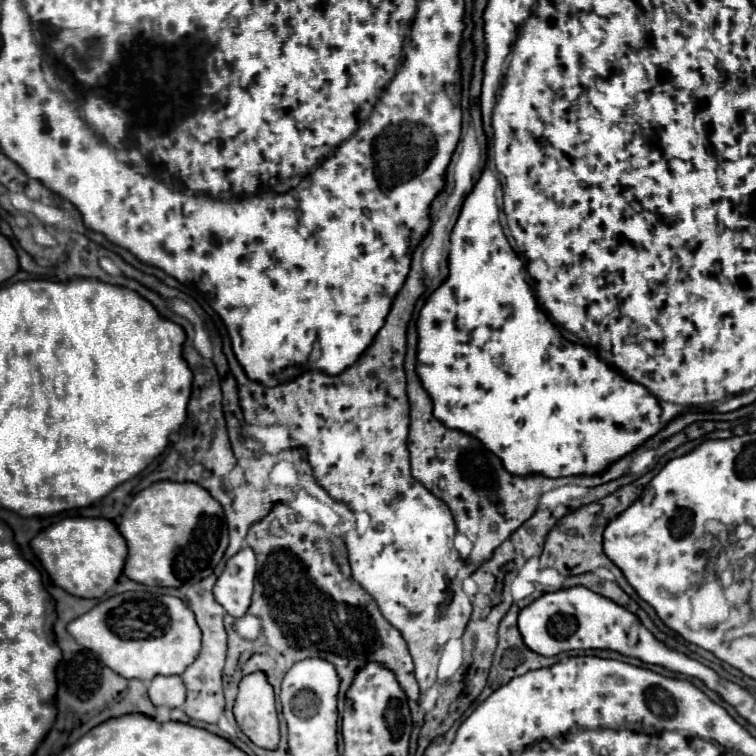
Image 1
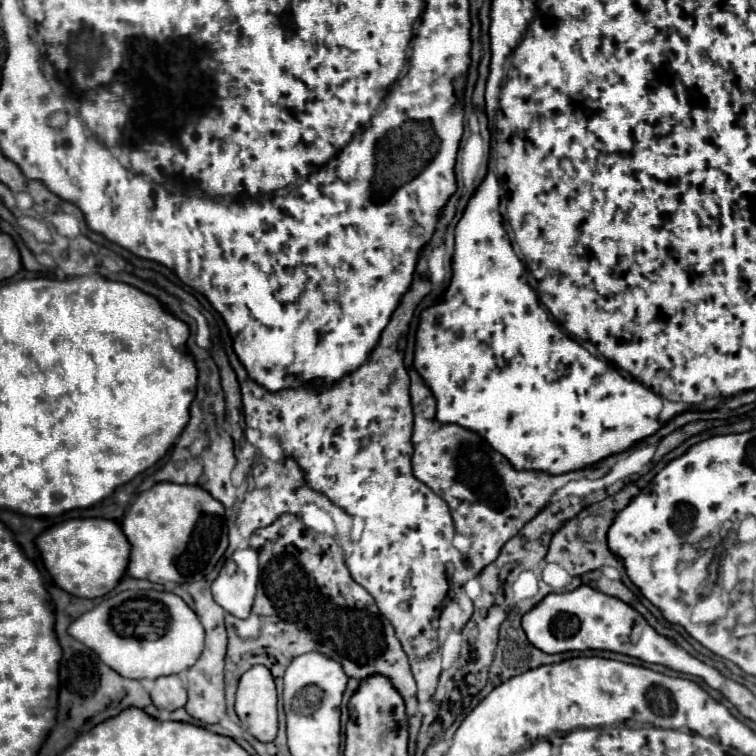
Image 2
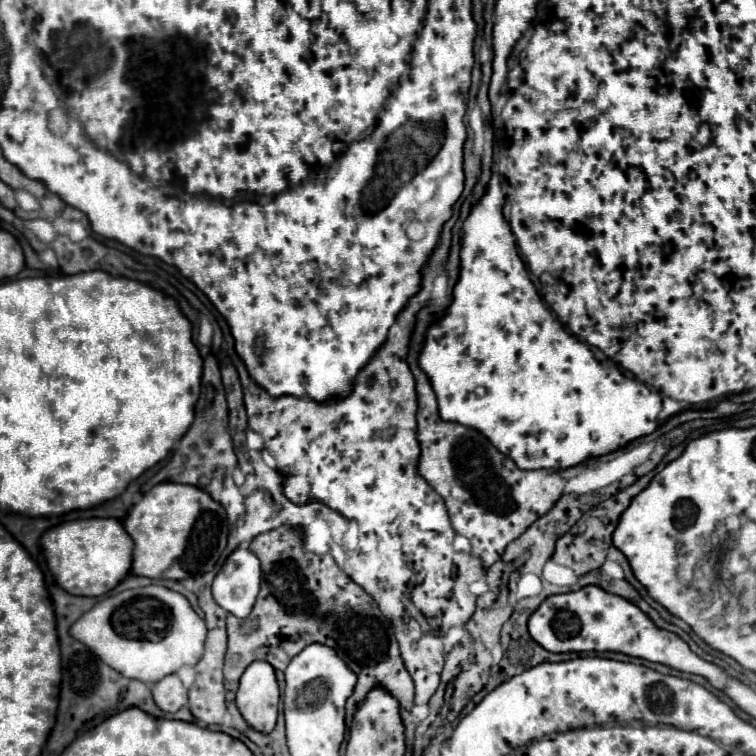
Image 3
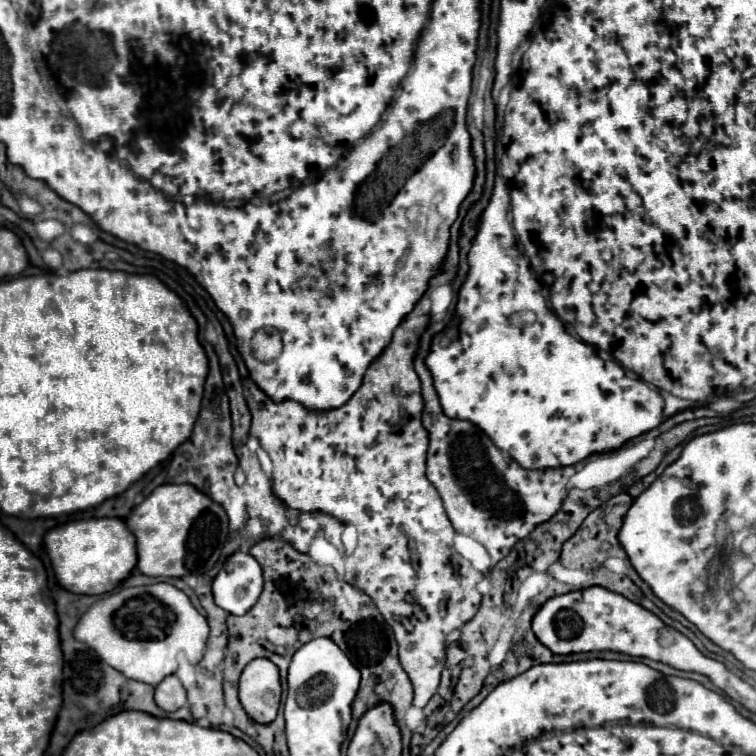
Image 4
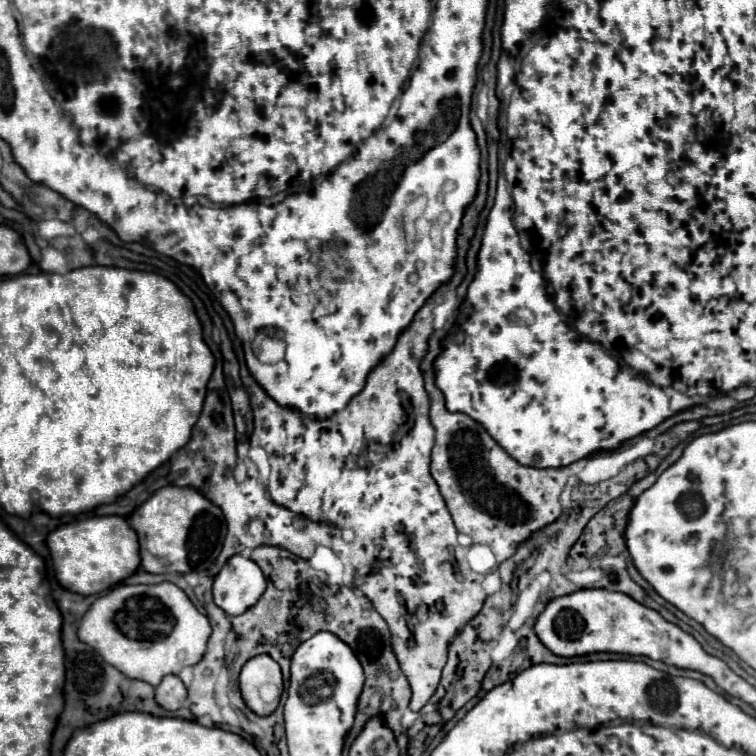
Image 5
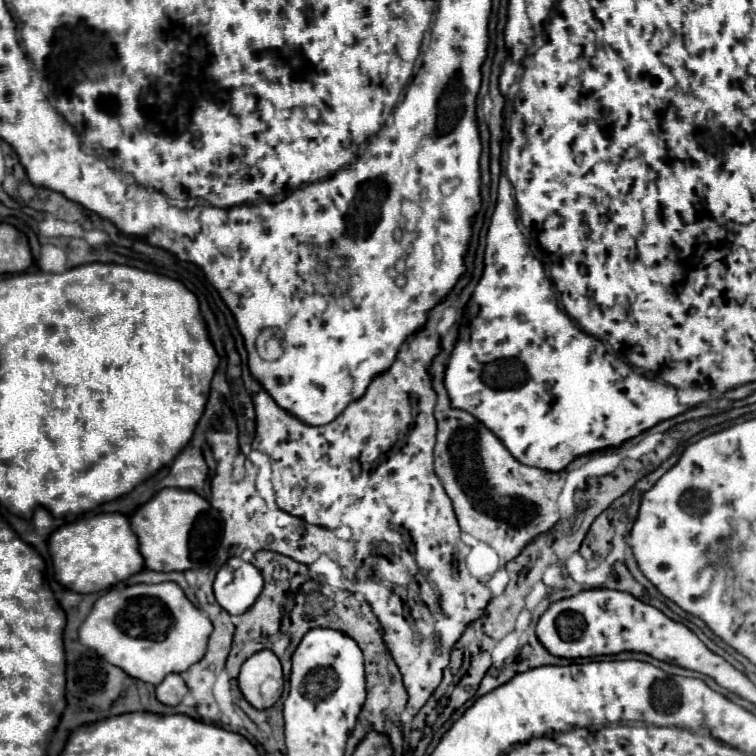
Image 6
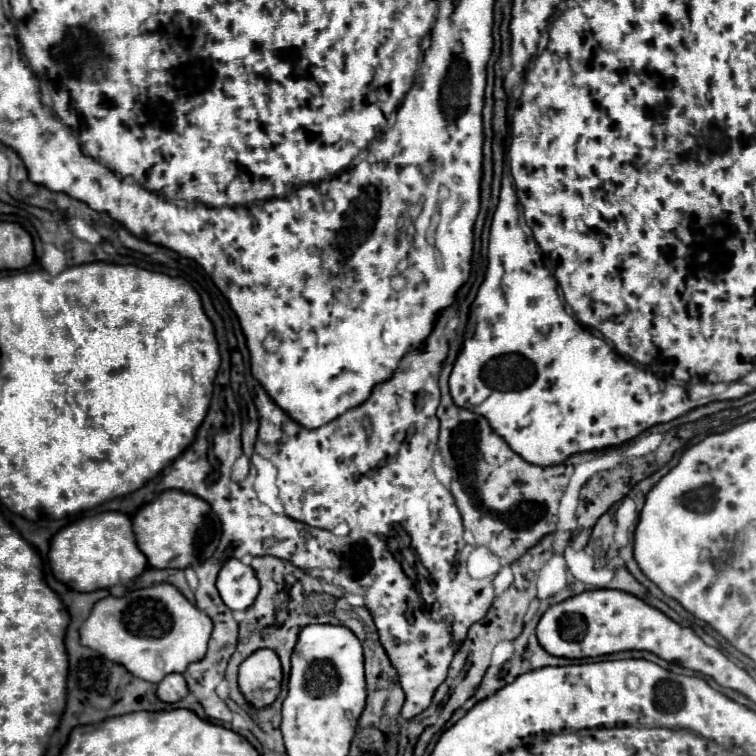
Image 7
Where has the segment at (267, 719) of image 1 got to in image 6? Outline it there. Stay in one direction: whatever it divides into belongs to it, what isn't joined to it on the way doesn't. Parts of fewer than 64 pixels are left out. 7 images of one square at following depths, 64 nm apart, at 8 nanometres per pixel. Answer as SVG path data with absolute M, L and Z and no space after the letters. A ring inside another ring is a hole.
M260 650L252 654L240 668L238 686L244 698L258 710L270 708L282 694L282 666L274 652Z

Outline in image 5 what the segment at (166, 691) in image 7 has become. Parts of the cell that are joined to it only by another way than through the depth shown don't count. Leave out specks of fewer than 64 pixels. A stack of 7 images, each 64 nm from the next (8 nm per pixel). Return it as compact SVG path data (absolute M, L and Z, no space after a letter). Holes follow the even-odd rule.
M174 674L166 676L156 686L156 702L166 710L178 710L186 700L186 686Z

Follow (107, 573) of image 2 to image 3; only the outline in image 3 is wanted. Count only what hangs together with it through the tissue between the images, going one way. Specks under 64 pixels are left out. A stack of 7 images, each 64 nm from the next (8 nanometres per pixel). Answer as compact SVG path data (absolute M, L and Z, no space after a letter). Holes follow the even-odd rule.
M88 518L63 522L42 536L42 548L46 552L48 568L56 576L56 582L76 596L102 596L114 590L124 580L132 566L132 538L124 532L124 526L116 518Z

